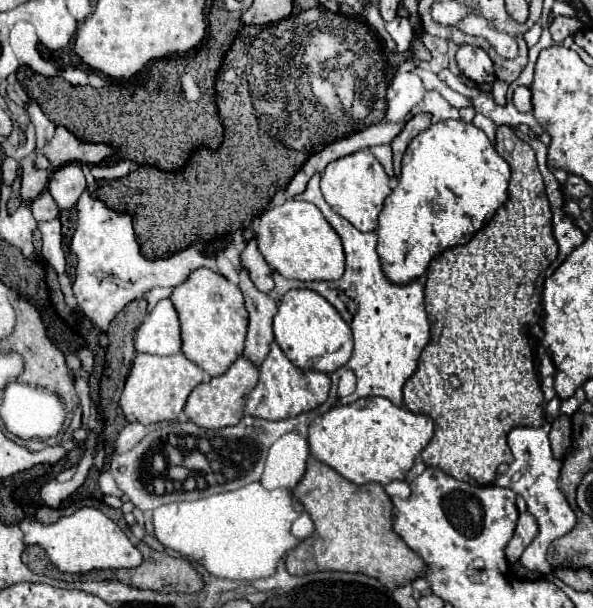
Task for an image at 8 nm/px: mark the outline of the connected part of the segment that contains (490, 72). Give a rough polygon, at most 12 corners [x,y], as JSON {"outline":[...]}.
{"outline":[[460,46],[460,72],[476,84],[496,80],[490,56]]}

